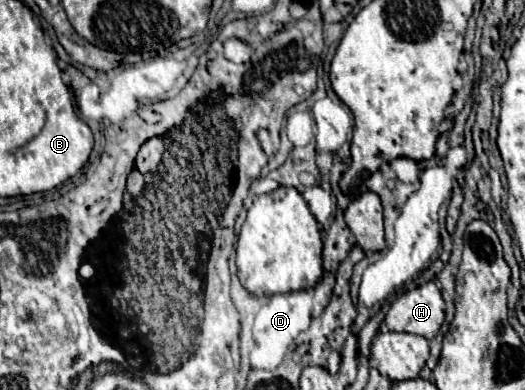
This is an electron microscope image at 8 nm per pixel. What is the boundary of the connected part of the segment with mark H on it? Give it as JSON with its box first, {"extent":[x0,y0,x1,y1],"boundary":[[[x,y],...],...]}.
{"extent":[385,283,445,339],"boundary":[[[435,283],[403,293],[391,303],[385,317],[389,331],[405,331],[433,339],[445,321],[445,301]]]}

